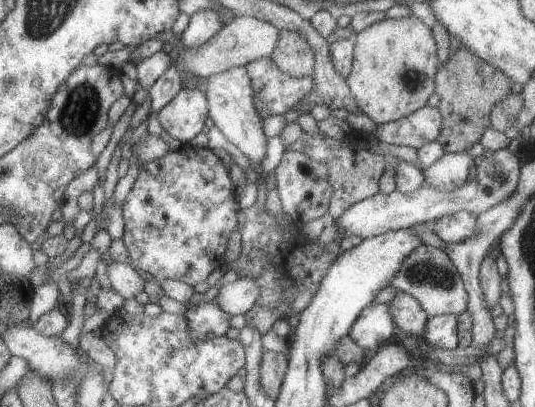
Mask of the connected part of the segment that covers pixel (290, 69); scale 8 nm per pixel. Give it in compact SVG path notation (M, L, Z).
M279 31L279 39L269 56L272 62L289 77L303 77L313 74L314 50L299 32Z

